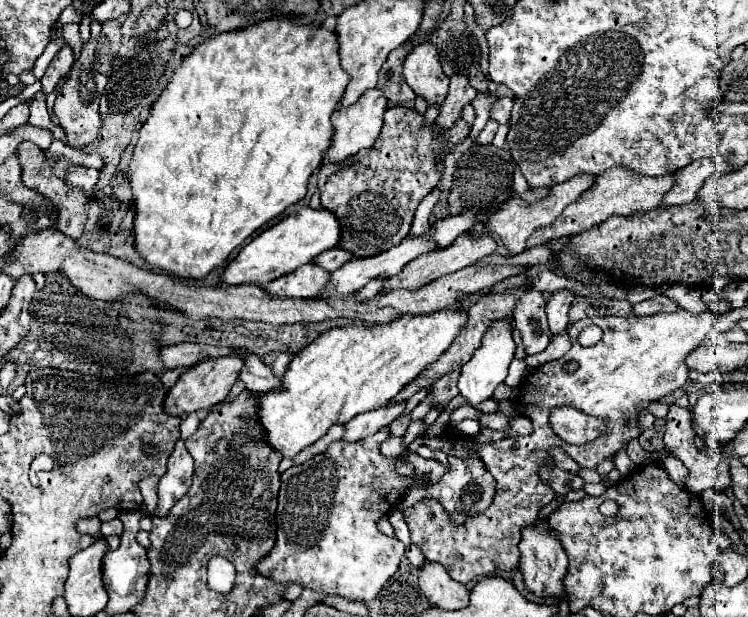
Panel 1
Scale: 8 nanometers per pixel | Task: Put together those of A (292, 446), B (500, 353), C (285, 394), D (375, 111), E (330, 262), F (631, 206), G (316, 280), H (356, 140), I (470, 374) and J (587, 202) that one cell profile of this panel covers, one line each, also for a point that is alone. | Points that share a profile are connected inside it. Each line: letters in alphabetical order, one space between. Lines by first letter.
A C
B I
D H
E
F J
G

